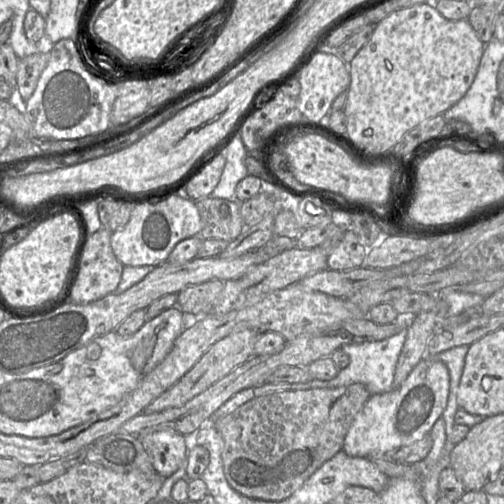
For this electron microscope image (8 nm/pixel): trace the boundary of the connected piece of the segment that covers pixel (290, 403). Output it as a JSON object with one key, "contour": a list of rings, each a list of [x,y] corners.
{"contour":[[[362,383],[335,388],[288,390],[254,398],[214,421],[224,440],[223,470],[229,485],[254,499],[280,501],[291,496],[324,462],[342,450],[345,436],[371,394]]]}

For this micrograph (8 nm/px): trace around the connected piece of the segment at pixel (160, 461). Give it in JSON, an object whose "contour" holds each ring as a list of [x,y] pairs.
{"contour":[[[172,429],[136,437],[150,455],[155,471],[163,478],[171,476],[187,458],[184,435]]]}

